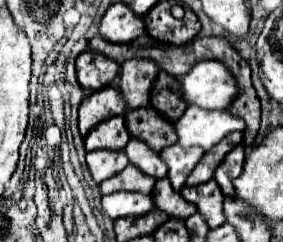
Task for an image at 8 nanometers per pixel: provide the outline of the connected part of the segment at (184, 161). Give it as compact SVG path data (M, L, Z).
M172 145L172 147L166 147L164 151L160 151L160 157L168 165L168 179L176 191L180 191L184 187L186 177L196 167L196 163L202 159L202 155L204 155L204 151L198 147L182 149L178 145Z

